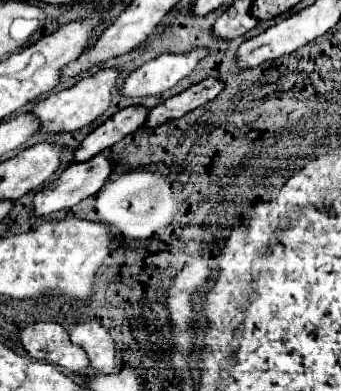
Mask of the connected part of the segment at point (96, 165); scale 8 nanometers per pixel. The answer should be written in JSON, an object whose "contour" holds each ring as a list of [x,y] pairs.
{"contour":[[[103,154],[87,162],[71,164],[57,180],[49,182],[35,194],[33,216],[41,218],[51,212],[71,208],[89,196],[95,196],[107,182],[111,170],[113,164]]]}

